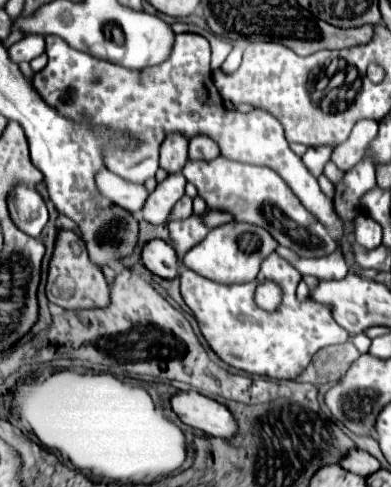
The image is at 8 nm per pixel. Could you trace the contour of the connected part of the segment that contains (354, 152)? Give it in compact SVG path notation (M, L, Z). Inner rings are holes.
M363 119L363 121L357 121L357 125L353 127L347 143L339 145L333 155L331 155L331 161L341 169L353 169L355 163L363 161L369 147L371 147L371 141L375 139L373 135L373 123L369 119Z

